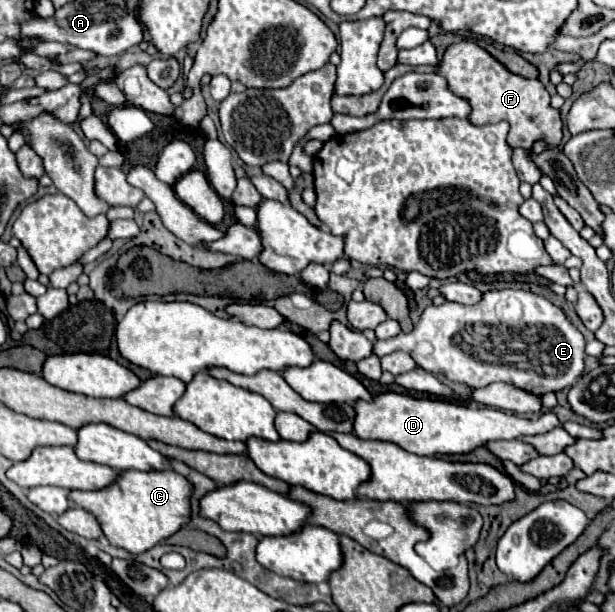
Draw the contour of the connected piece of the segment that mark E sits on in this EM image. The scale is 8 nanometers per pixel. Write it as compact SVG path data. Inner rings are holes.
M492 290L484 292L484 298L478 304L462 306L446 302L442 306L428 306L414 330L410 334L398 334L390 340L376 340L372 352L382 358L390 352L402 350L414 358L414 362L434 374L444 374L448 380L464 382L470 388L484 388L492 382L510 382L532 394L558 392L566 386L572 386L584 372L584 338L570 324L560 308L556 308L546 298L524 292L524 290ZM500 328L512 328L510 334L500 340Z

